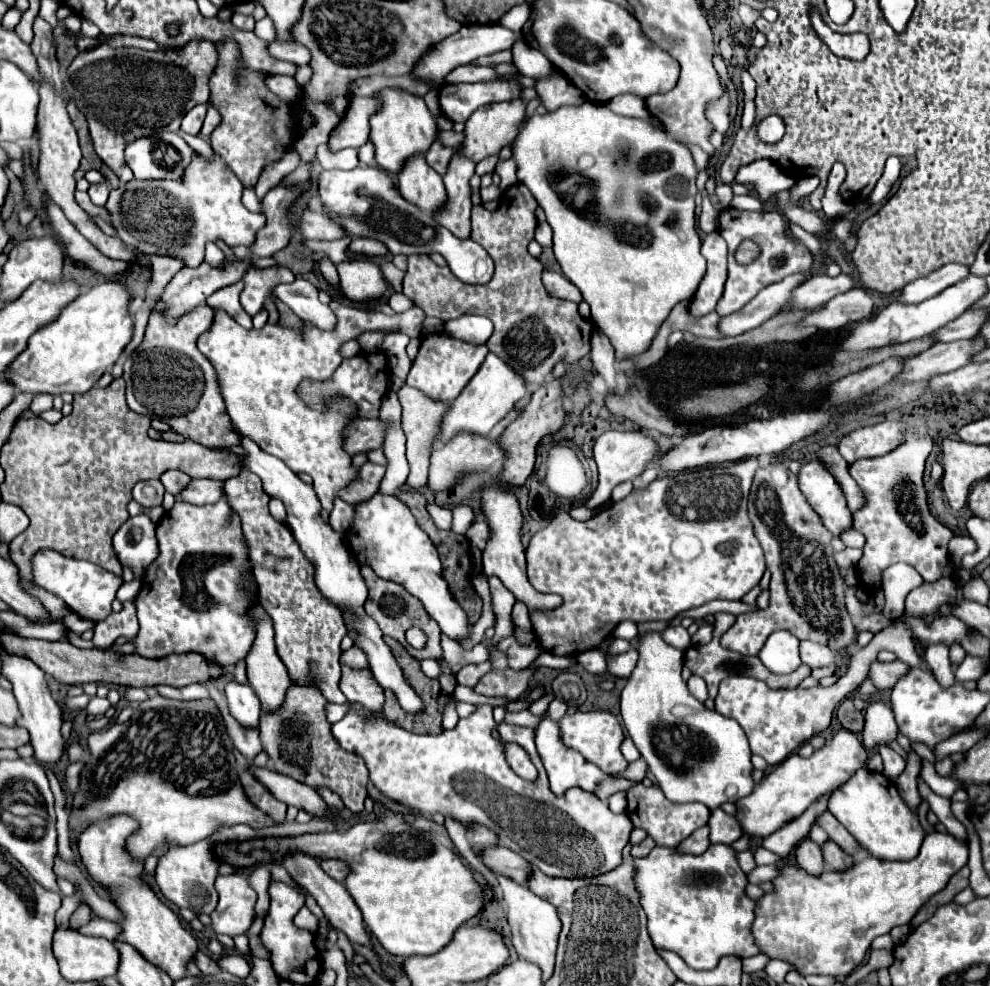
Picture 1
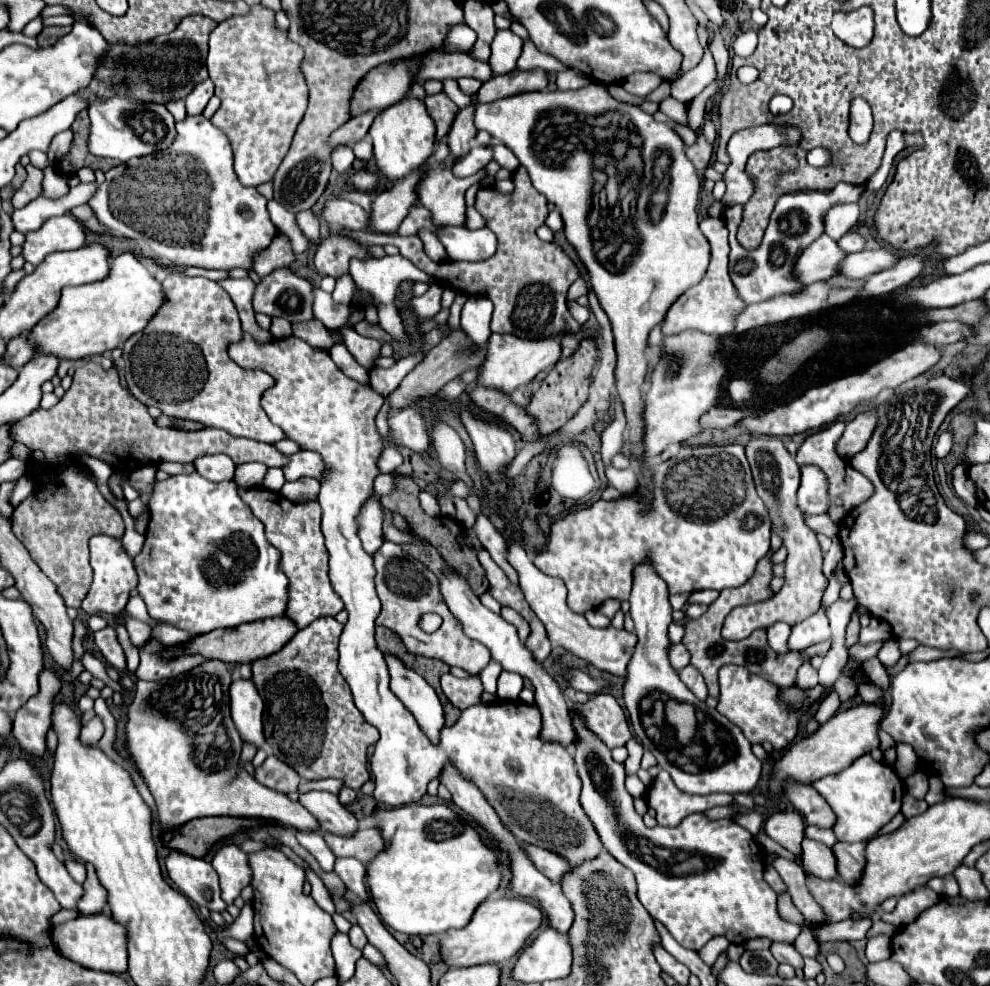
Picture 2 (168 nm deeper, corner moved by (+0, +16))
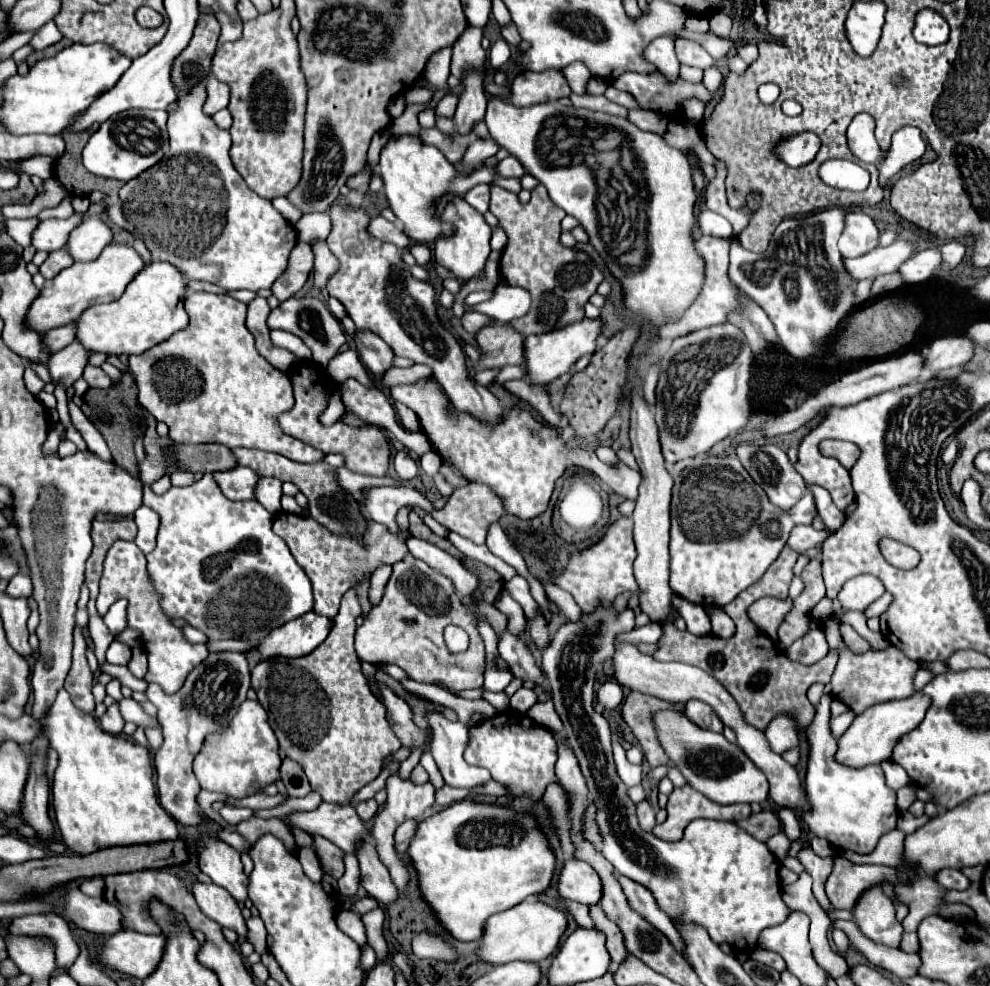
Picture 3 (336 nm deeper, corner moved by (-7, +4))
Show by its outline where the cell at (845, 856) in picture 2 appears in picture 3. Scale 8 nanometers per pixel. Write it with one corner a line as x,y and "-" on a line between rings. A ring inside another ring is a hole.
870,886
854,906
854,922
874,942
898,948
902,924
896,920
894,904
882,894
880,886

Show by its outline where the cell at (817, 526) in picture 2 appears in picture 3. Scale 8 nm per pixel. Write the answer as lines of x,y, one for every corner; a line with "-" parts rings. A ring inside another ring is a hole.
796,526
790,532
790,538
788,538
786,544
790,548
794,548
794,552
802,554
806,548
820,546
828,536
830,536
830,530
816,530
812,526

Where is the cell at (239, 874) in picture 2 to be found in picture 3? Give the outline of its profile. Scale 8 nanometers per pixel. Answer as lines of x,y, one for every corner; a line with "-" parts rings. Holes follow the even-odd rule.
222,840
198,842
200,870
212,878
214,884
226,888
236,902
248,898
248,876
242,870
240,852

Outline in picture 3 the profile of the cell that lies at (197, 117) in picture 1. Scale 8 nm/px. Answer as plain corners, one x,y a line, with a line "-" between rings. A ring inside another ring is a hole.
210,76
210,80
206,82
206,102
204,102
204,112
208,116
214,116
218,110
228,106
228,86
218,82
214,76

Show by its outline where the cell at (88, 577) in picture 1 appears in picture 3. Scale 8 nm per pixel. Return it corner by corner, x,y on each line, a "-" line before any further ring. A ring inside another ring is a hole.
118,540
114,546
110,546
106,560
104,560
104,572
99,583
99,594
96,598
96,608
100,616
108,612
108,604
114,604
116,600
126,598
128,608
126,608
126,620
128,626
142,632
142,644
148,654
148,672
144,680
156,682
162,686
166,694
178,692
182,684
186,682
186,676
202,664
208,656
208,648
204,644
190,644
180,628
174,628
170,620
162,614
160,604
158,604
158,594
152,590
148,576
146,576
146,558
142,550
134,542
124,542

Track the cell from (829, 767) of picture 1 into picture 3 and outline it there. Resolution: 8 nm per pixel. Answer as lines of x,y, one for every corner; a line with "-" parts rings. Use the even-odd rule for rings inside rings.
916,692
910,698
902,700
890,700
890,702
880,702
856,716
852,726
838,738
838,752
836,760
840,764
846,764
848,768
864,768
870,764
880,764
882,760
888,760
892,756
892,750
896,746
896,740
900,740
904,734
908,734
912,728
922,722
922,716
926,708
930,706
928,696

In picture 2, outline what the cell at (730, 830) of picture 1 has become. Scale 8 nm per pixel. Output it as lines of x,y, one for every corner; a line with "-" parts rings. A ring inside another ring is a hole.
759,812
737,814
733,820
735,820
739,826
747,828
747,830
749,830
753,836
757,836
757,834
759,834
759,830
761,830
761,826
763,826
763,816
761,816

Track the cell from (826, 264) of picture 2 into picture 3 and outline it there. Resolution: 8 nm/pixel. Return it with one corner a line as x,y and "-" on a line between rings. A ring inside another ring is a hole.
896,240
892,246
870,250
858,258
844,258
846,272
856,280
878,278
882,274
894,272
904,260
908,260
916,252
916,244
908,240

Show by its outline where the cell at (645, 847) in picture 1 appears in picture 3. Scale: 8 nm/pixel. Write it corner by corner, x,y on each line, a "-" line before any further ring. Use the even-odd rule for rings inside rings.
646,799
636,804
636,815
643,830
653,829
656,824
655,812

